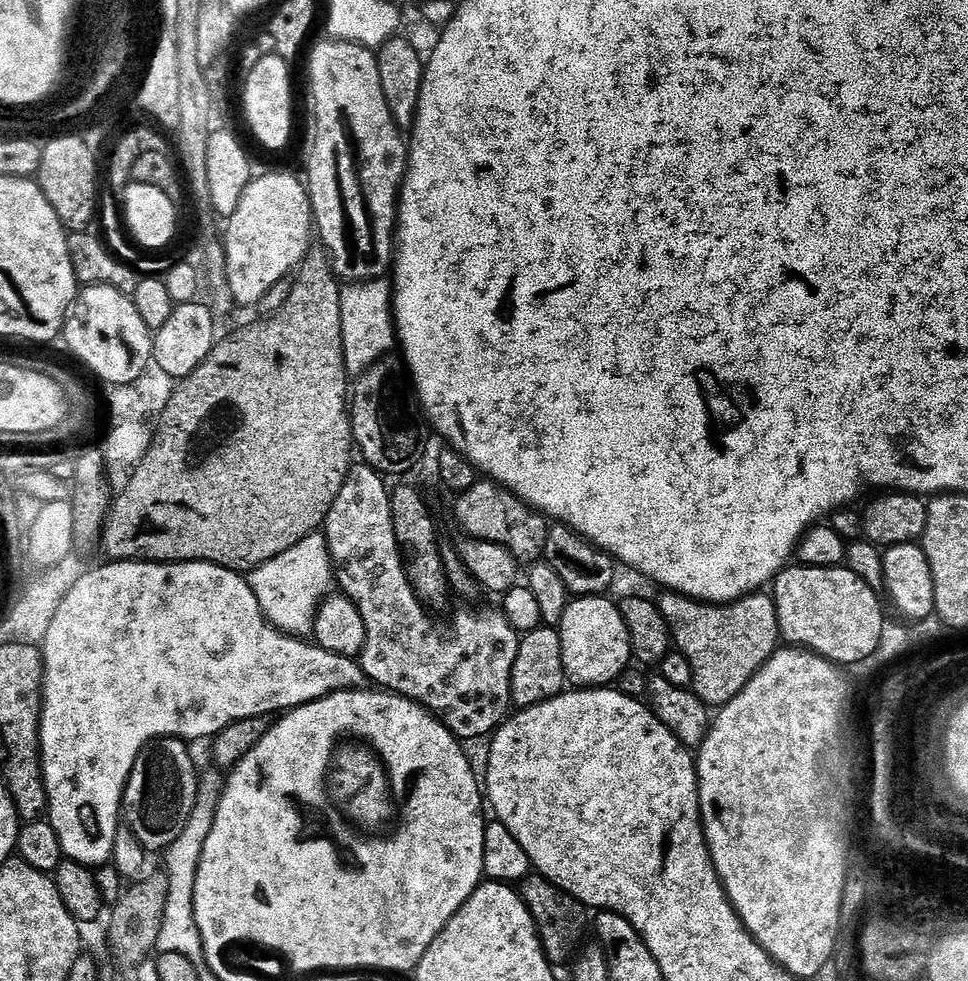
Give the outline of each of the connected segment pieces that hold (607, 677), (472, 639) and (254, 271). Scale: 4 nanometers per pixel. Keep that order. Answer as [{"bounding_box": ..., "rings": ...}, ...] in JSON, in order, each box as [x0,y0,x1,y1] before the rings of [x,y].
[{"bounding_box":[558,595,633,688],"rings":[[[607,595],[569,599],[558,625],[564,678],[569,685],[599,688],[611,685],[633,663],[632,643],[620,605]]]},{"bounding_box":[330,462,521,742],"rings":[[[363,462],[357,463],[349,471],[330,510],[332,536],[336,536],[336,540],[332,540],[332,544],[336,544],[336,556],[352,564],[352,568],[348,568],[348,576],[360,576],[360,584],[352,588],[352,592],[356,592],[356,600],[360,600],[356,609],[364,608],[363,616],[368,616],[366,632],[380,636],[380,640],[372,640],[372,648],[368,648],[368,652],[372,652],[372,656],[368,656],[368,660],[372,660],[372,674],[368,680],[389,693],[420,705],[425,712],[431,712],[461,742],[484,735],[487,737],[495,733],[510,712],[512,666],[520,649],[521,633],[512,627],[503,611],[495,612],[492,608],[484,608],[481,612],[460,612],[444,629],[432,628],[429,609],[416,596],[405,572],[405,557],[396,540],[392,521],[390,488],[384,482],[383,475]]]},{"bounding_box":[222,172,314,306],"rings":[[[268,172],[265,176],[257,175],[255,179],[248,185],[248,189],[242,194],[242,198],[238,202],[238,206],[234,210],[234,214],[227,217],[226,224],[228,229],[225,230],[224,236],[222,235],[222,243],[224,245],[224,266],[228,274],[230,290],[233,291],[233,298],[237,305],[250,304],[250,306],[256,306],[263,298],[267,291],[275,289],[281,282],[279,280],[287,281],[290,274],[295,273],[296,269],[300,267],[301,261],[304,260],[305,253],[308,252],[310,247],[310,241],[308,238],[313,237],[314,223],[313,223],[313,198],[310,195],[309,189],[306,187],[305,181],[300,176],[291,176],[288,172]]]}]

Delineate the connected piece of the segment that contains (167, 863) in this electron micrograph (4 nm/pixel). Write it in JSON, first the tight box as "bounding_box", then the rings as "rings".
{"bounding_box":[155,779,220,959],"rings":[[[204,779],[197,787],[196,800],[183,831],[167,845],[164,858],[164,873],[168,878],[167,902],[164,907],[163,926],[160,927],[155,949],[159,953],[176,953],[195,959],[203,953],[203,936],[196,925],[195,908],[193,906],[193,890],[196,888],[197,867],[200,864],[201,850],[213,826],[216,807],[219,804],[220,786],[215,780]]]}

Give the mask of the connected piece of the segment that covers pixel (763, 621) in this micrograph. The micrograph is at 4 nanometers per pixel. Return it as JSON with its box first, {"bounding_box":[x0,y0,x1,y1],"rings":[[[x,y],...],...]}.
{"bounding_box":[658,591,781,706],"rings":[[[665,591],[663,595],[664,597],[658,600],[660,613],[668,624],[668,630],[671,639],[674,641],[675,647],[677,644],[677,646],[680,647],[681,654],[688,659],[688,668],[692,671],[692,684],[690,683],[691,691],[695,692],[697,698],[704,704],[709,706],[723,706],[729,704],[729,702],[747,686],[750,682],[750,678],[754,678],[756,671],[758,671],[761,666],[778,651],[778,643],[776,644],[776,640],[779,641],[781,639],[780,623],[776,617],[776,602],[771,595],[760,596],[764,594],[749,594],[740,597],[738,600],[733,600],[731,604],[701,604],[699,600],[692,600],[689,596],[679,596],[678,593],[670,591]]]}

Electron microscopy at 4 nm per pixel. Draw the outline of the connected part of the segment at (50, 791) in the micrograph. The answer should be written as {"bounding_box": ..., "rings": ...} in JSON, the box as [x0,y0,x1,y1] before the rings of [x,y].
{"bounding_box":[39,560,366,870],"rings":[[[138,560],[107,563],[101,568],[89,567],[86,576],[79,579],[74,588],[56,604],[60,605],[57,606],[52,621],[44,628],[45,640],[42,645],[44,683],[39,751],[48,796],[46,816],[58,834],[65,857],[91,870],[98,869],[99,864],[107,865],[111,861],[118,835],[116,827],[121,827],[122,824],[124,787],[128,784],[128,776],[132,773],[134,762],[145,744],[151,744],[153,740],[161,738],[175,738],[185,742],[215,738],[224,728],[239,720],[268,718],[271,712],[284,714],[302,704],[309,704],[312,700],[323,701],[325,696],[331,696],[341,690],[363,689],[366,684],[365,674],[355,659],[328,652],[315,642],[309,642],[299,636],[289,636],[269,624],[247,579],[239,572],[231,572],[217,564],[197,560],[182,564],[158,564]]]}

